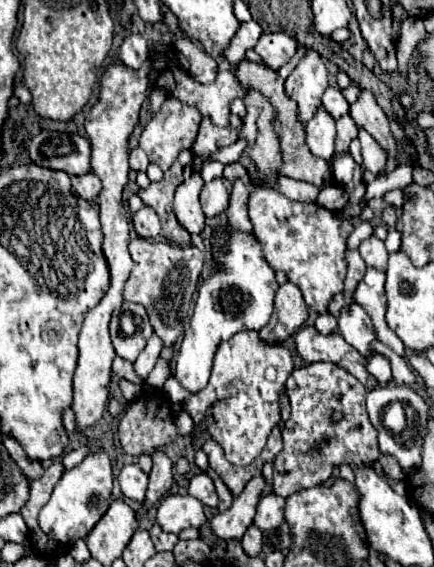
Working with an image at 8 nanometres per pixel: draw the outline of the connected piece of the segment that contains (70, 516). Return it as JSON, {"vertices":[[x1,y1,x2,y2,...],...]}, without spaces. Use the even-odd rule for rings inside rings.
{"vertices":[[104,451,86,455,86,459,80,465,64,473,56,483,50,501,42,507,38,515,40,529,46,535,50,535,50,539,62,545,86,537,92,531,92,527,100,521,100,517,106,513,112,499,110,491,112,491,112,467,108,455]]}

